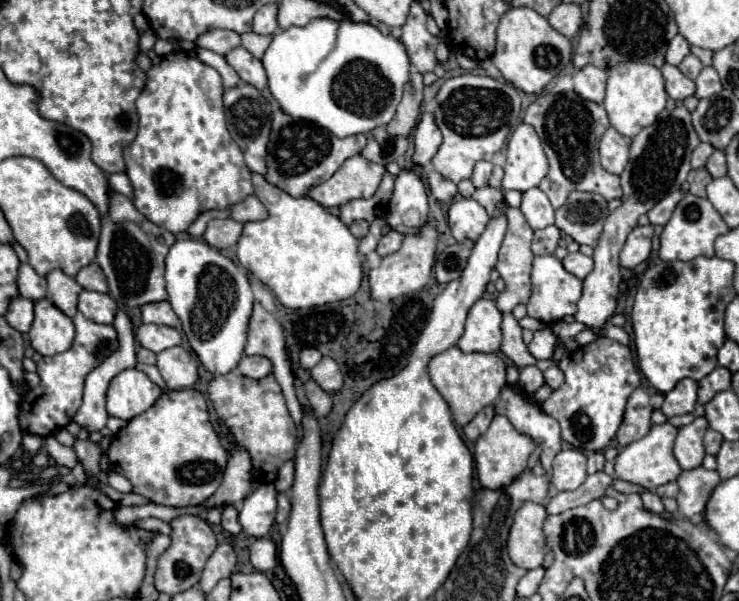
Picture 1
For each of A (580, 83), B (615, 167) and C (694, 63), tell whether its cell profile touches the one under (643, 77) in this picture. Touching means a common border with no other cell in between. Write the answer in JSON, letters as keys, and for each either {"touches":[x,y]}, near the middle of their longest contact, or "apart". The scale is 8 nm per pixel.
{"A":{"touches":[606,86]},"B":{"touches":[620,132]},"C":"apart"}

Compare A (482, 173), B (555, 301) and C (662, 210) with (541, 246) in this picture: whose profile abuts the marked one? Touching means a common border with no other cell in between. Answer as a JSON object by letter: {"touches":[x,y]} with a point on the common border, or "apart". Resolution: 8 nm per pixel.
{"A":"apart","B":{"touches":[544,254]},"C":"apart"}

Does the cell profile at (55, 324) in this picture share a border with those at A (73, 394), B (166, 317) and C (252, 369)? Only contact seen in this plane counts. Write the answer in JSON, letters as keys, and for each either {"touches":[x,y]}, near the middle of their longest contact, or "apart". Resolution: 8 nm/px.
{"A":{"touches":[71,343]},"B":"apart","C":"apart"}

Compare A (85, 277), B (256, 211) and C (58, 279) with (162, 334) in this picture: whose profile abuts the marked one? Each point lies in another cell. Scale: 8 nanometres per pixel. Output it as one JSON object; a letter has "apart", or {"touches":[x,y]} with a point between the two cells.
{"A":"apart","B":"apart","C":"apart"}

